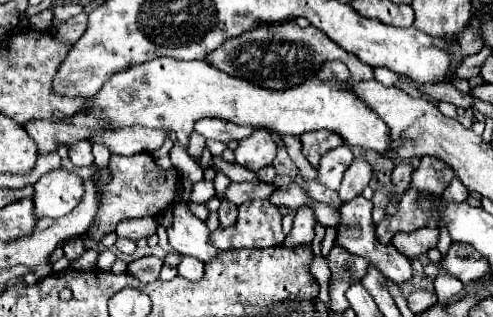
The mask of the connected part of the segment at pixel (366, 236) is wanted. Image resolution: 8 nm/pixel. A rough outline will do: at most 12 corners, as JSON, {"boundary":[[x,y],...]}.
{"boundary":[[358,196],[338,208],[336,246],[378,266],[396,284],[412,266],[372,234],[372,202]]}

